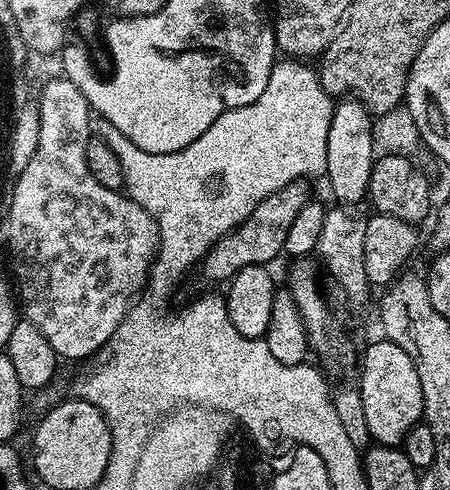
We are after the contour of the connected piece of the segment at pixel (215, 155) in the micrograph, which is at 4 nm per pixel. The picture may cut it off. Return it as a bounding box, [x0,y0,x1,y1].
[92,58,336,262]

